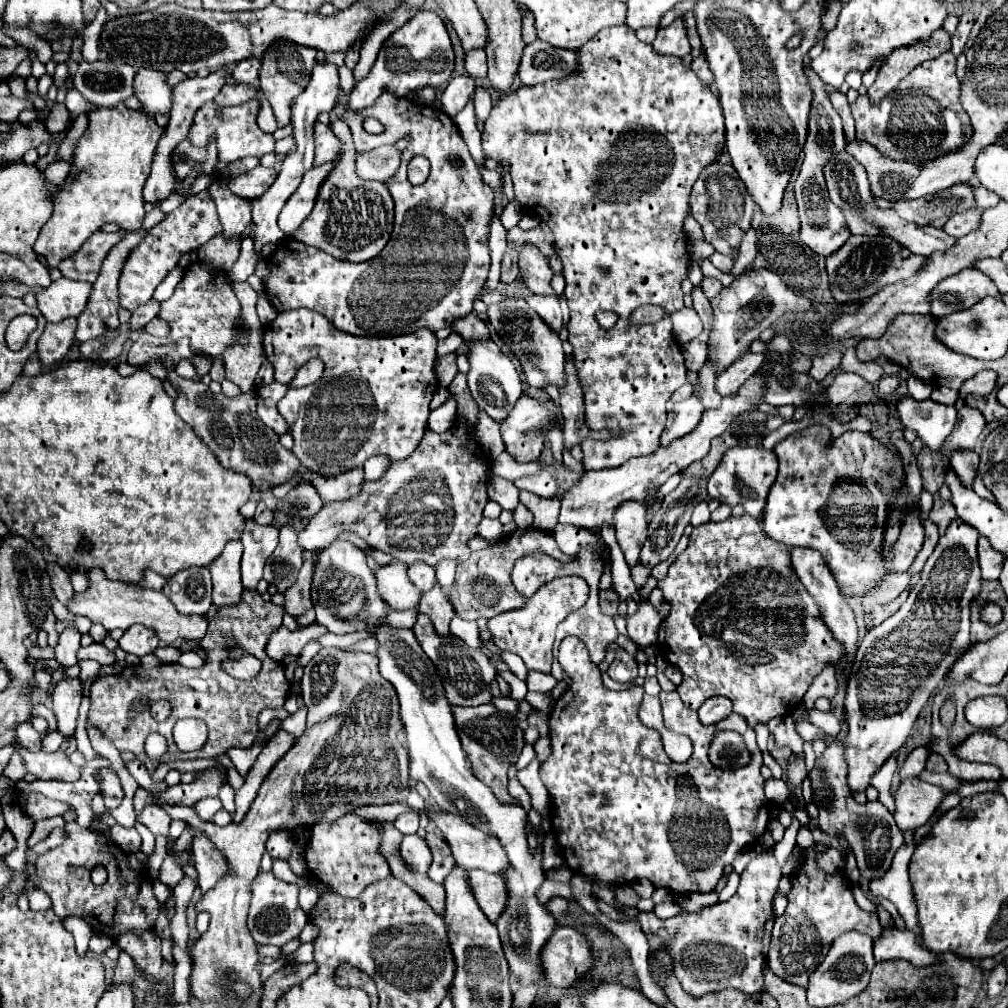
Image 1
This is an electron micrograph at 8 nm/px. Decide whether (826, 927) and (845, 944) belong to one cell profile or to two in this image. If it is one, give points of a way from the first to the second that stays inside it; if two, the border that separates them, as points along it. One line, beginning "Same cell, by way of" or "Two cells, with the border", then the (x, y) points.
Two cells, with the border (805, 988), (808, 986), (810, 975), (826, 958), (831, 944), (840, 935), (850, 931), (859, 931), (873, 938)

